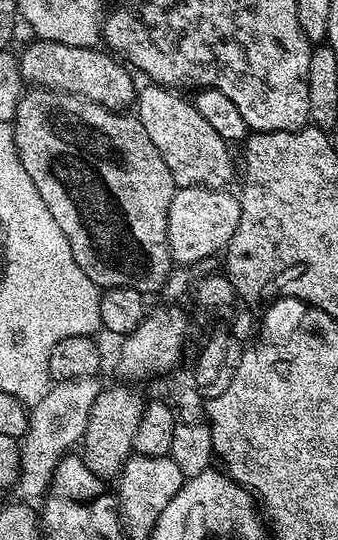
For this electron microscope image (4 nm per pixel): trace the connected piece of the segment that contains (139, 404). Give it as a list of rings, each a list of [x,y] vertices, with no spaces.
[[[119,383],[101,388],[98,399],[94,399],[94,407],[90,407],[90,419],[86,423],[82,456],[86,467],[94,471],[94,475],[105,479],[119,478],[122,467],[133,456],[134,434],[138,431],[138,423],[144,414],[146,397],[139,393],[139,388],[128,383]]]

